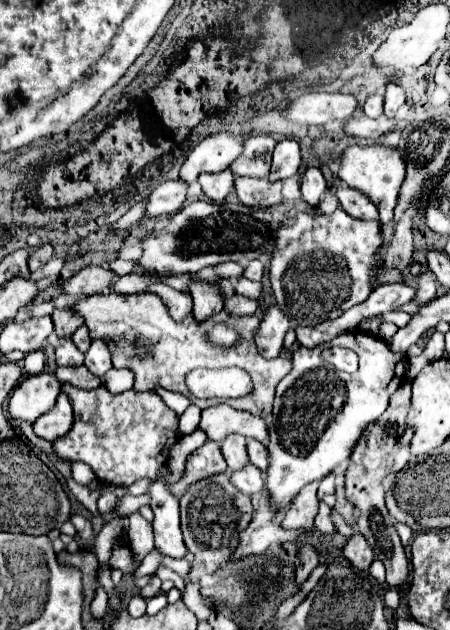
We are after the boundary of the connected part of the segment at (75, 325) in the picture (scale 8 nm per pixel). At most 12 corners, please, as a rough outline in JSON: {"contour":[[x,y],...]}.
{"contour":[[72,304],[54,308],[58,336],[72,336],[84,324]]}

